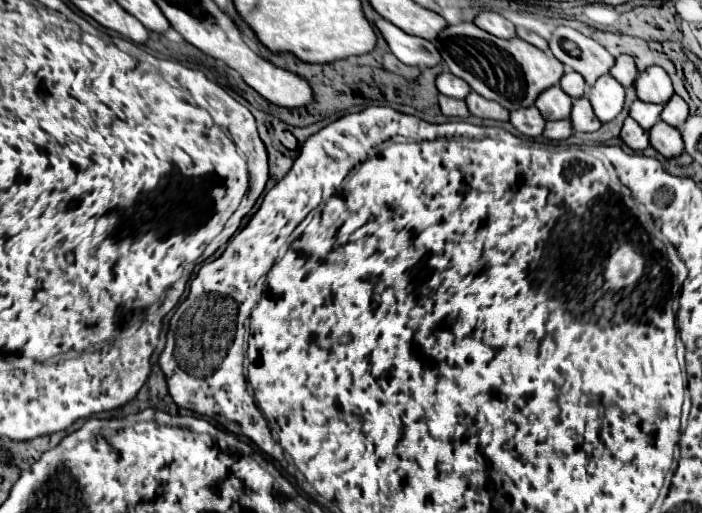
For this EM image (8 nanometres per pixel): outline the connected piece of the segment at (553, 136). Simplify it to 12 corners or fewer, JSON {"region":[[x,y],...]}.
{"region":[[570,120],[548,122],[548,140],[566,140],[572,134]]}

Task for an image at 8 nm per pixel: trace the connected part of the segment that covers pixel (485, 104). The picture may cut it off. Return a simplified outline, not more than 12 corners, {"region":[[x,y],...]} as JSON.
{"region":[[478,92],[466,96],[472,116],[508,122],[510,112]]}

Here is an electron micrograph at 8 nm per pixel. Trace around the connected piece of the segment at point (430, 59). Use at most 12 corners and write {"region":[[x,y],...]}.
{"region":[[384,18],[374,24],[390,52],[408,66],[442,64],[432,42],[410,36]]}

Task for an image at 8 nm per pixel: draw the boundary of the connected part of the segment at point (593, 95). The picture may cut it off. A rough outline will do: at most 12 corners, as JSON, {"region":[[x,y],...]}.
{"region":[[604,74],[590,88],[588,100],[602,122],[624,106],[624,86]]}

